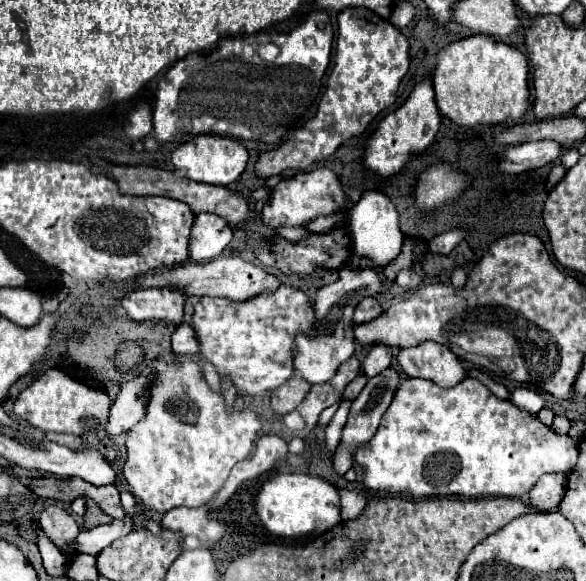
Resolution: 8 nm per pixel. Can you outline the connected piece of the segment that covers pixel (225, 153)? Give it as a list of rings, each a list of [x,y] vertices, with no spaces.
[[[200,135],[180,145],[172,153],[172,163],[176,165],[176,169],[184,171],[192,181],[210,183],[210,185],[230,185],[238,181],[238,177],[244,173],[248,163],[248,151],[240,141],[232,141],[218,135]]]

